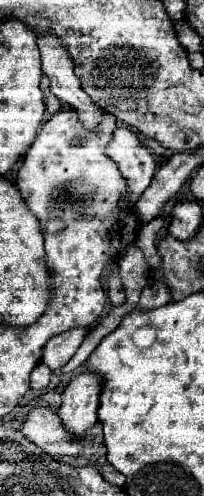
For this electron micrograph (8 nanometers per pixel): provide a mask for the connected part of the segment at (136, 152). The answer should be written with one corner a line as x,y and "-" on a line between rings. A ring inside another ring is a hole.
125,126
115,130
115,138
111,140
107,154
117,162
121,174
129,182
127,202
135,204
137,198
153,180
155,166
157,166
153,154
143,146
139,136

